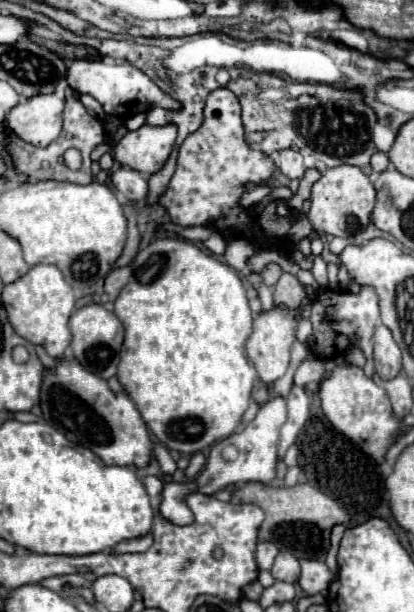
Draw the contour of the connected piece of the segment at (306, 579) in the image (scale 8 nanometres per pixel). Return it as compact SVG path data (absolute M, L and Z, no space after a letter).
M301 560L301 578L299 584L307 594L319 594L333 582L333 574L327 564L319 560Z

